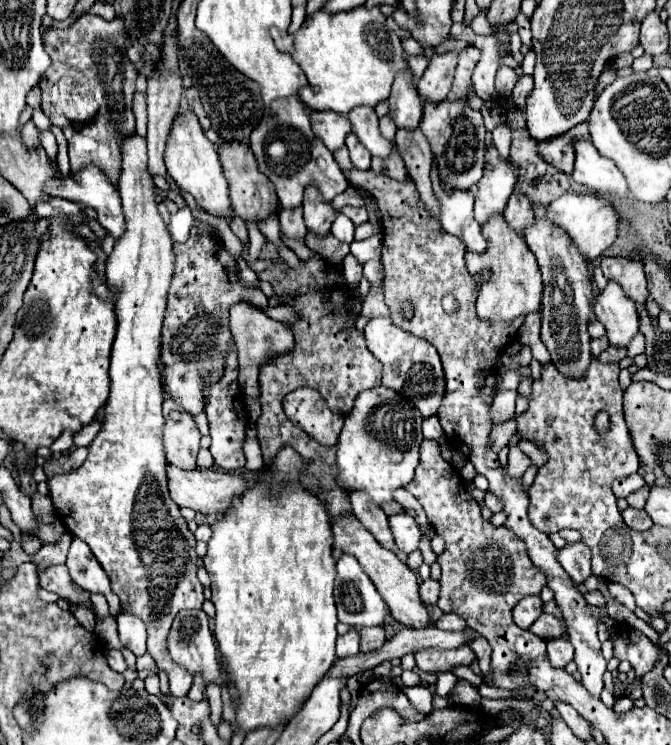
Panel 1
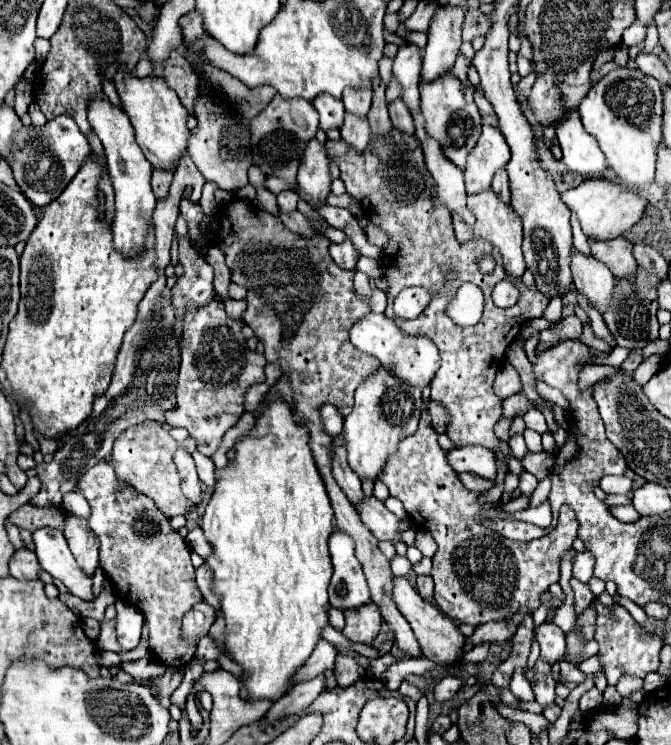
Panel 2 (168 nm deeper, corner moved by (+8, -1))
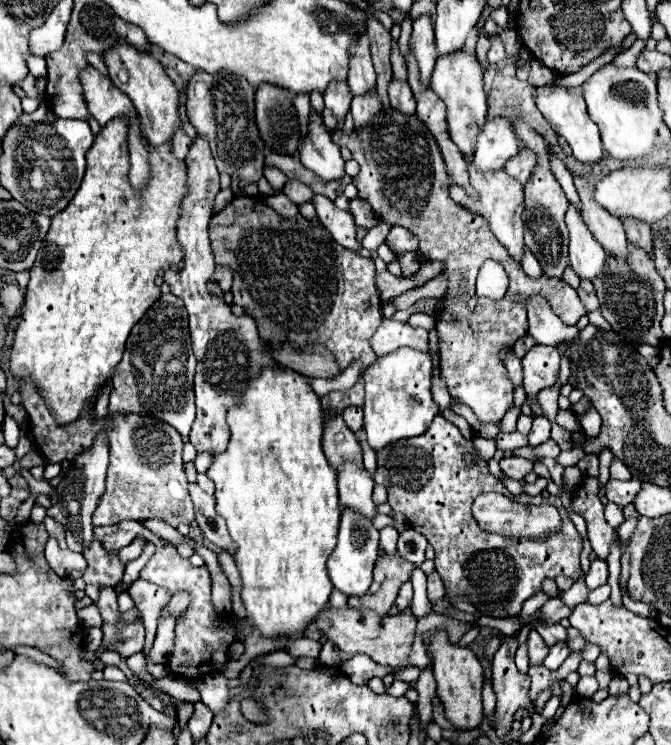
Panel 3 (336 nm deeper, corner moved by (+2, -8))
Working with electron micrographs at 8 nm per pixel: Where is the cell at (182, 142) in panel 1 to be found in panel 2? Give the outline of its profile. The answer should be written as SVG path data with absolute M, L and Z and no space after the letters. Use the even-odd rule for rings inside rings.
M116 73L116 91L120 95L122 109L128 113L130 123L136 131L136 141L142 147L146 159L158 169L172 169L174 161L182 157L182 151L188 147L190 131L186 127L188 111L180 103L174 89L158 77L138 77L132 73Z

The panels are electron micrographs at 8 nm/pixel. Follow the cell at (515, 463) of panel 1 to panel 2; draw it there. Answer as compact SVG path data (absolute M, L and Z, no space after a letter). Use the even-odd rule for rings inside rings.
M512 433L510 439L508 439L508 445L510 445L510 449L512 449L512 453L514 453L514 457L516 457L518 461L528 453L526 443L524 443L524 435L522 435L522 433Z

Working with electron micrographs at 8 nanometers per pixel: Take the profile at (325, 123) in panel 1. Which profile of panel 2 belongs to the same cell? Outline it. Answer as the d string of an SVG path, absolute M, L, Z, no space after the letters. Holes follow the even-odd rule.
M320 93L316 101L312 101L320 115L320 129L328 131L330 127L342 127L344 121L344 103L336 101L336 97L328 97L328 93Z

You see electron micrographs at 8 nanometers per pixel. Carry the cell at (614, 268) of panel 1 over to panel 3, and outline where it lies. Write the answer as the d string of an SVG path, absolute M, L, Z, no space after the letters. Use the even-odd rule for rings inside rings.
M574 178L574 184L582 200L582 218L588 230L592 232L592 236L606 250L608 256L626 260L630 252L628 252L628 238L622 222L616 216L608 216L608 212L602 206L594 204L592 200L594 184L588 184L586 180L578 180L578 178Z

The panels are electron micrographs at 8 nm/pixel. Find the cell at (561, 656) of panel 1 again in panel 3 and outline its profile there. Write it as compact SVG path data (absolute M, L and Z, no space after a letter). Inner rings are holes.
M538 624L536 632L544 638L544 642L548 646L554 646L558 642L566 642L566 628L562 628L560 624Z

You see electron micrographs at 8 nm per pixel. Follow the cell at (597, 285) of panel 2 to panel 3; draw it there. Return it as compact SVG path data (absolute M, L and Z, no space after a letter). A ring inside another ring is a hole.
M572 204L566 212L566 226L570 232L570 266L580 278L594 282L604 272L606 252L602 252L600 244L590 236L580 212Z

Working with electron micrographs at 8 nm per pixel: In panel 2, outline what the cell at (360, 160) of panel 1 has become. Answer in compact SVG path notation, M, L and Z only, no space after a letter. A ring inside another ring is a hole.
M346 113L342 125L342 139L350 143L354 149L364 151L370 141L370 125L366 117L356 117L354 113Z

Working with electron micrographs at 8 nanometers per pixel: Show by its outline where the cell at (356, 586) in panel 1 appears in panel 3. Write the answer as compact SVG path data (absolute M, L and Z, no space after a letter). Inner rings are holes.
M342 512L340 520L340 532L338 532L338 544L328 556L328 574L336 590L350 596L364 596L372 584L372 570L380 556L378 548L378 530L372 526L370 520L362 520L360 516L354 516L354 512Z

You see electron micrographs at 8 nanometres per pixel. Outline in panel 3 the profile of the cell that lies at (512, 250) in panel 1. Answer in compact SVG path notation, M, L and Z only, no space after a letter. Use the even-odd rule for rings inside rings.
M470 164L470 178L472 178L472 186L478 192L478 198L470 198L466 196L466 192L462 188L458 188L456 184L450 184L450 196L456 204L460 204L462 208L468 208L468 212L478 214L482 218L486 218L490 232L498 238L498 242L510 252L510 256L518 262L522 262L524 258L524 224L522 224L522 212L524 212L524 204L522 204L522 192L524 188L520 184L516 184L516 180L510 180L510 176L506 176L506 172L490 172L490 174L476 174L472 164Z

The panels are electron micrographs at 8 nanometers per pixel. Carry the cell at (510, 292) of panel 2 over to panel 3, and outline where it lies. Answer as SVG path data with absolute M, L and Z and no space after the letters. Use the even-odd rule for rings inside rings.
M530 296L526 300L526 310L530 322L528 334L538 346L558 346L564 340L574 340L580 332L576 326L562 324L562 320L558 320L542 296Z

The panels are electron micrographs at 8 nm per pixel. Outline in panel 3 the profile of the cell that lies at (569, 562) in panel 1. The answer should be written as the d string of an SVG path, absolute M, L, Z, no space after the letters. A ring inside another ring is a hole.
M594 560L590 564L590 572L585 575L584 580L590 590L606 584L606 580L608 580L608 566L606 566L606 562L604 560Z

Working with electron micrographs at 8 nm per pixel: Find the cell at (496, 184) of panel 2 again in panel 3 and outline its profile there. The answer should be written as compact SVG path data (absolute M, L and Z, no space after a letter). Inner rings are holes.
M520 150L518 156L514 156L514 160L506 162L504 170L506 170L508 176L512 176L514 180L518 180L524 186L530 178L530 172L532 172L534 164L536 164L536 156L528 150Z

